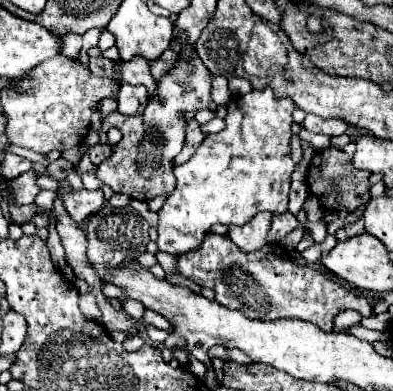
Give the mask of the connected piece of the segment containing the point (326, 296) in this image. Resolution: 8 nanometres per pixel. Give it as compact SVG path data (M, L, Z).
M208 233L200 249L178 257L176 269L180 275L188 277L200 287L214 289L218 303L224 303L230 309L238 309L250 319L308 319L322 331L332 331L334 317L340 311L354 309L364 317L372 311L366 299L344 289L324 273L292 261L288 251L280 245L266 245L260 251L242 253L228 239L228 235Z

